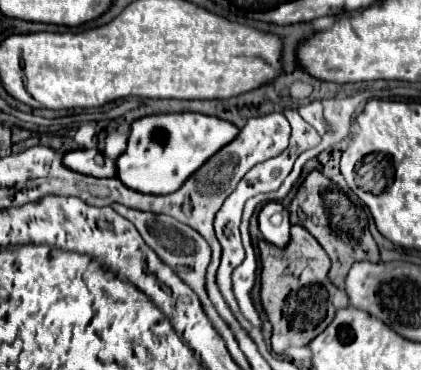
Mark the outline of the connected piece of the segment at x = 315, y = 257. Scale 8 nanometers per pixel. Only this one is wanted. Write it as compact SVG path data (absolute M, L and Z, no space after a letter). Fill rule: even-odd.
M292 226L292 238L286 248L276 248L266 240L260 240L262 260L262 304L274 326L272 350L284 354L290 346L310 344L334 318L336 310L348 306L348 294L338 290L328 280L330 258L318 240L302 226ZM282 252L282 258L280 258Z

